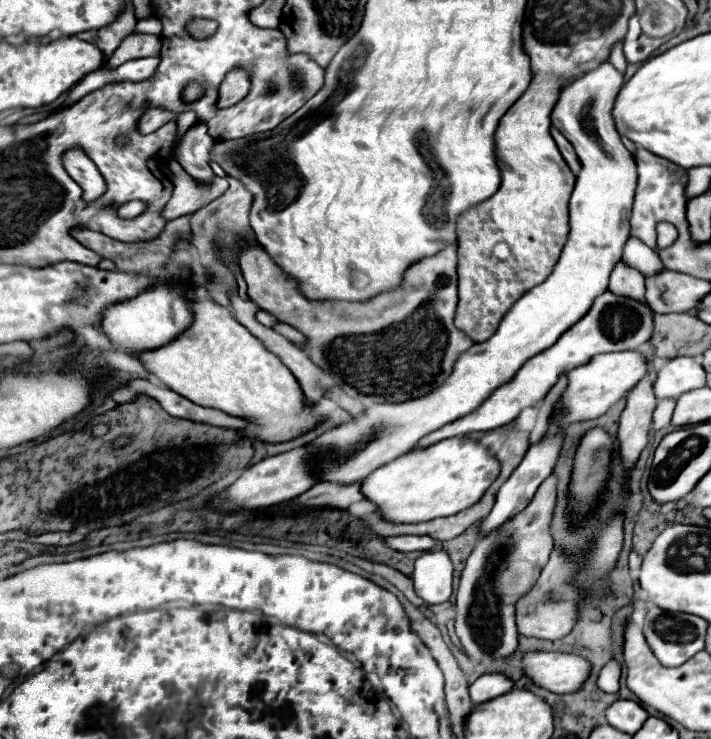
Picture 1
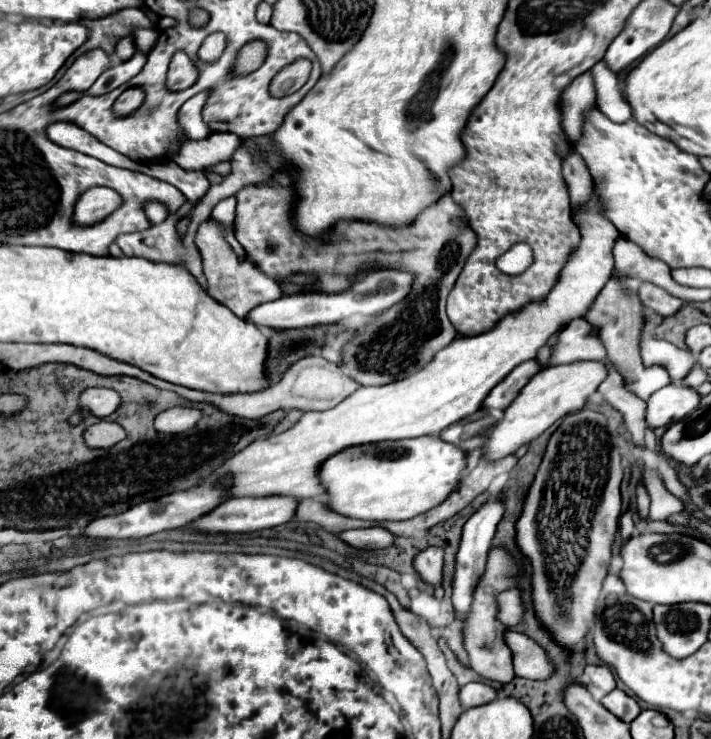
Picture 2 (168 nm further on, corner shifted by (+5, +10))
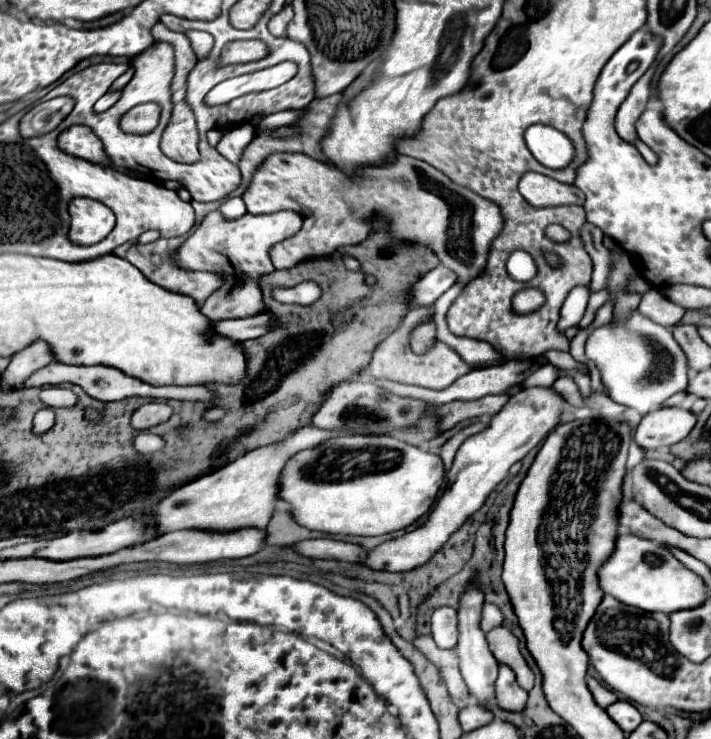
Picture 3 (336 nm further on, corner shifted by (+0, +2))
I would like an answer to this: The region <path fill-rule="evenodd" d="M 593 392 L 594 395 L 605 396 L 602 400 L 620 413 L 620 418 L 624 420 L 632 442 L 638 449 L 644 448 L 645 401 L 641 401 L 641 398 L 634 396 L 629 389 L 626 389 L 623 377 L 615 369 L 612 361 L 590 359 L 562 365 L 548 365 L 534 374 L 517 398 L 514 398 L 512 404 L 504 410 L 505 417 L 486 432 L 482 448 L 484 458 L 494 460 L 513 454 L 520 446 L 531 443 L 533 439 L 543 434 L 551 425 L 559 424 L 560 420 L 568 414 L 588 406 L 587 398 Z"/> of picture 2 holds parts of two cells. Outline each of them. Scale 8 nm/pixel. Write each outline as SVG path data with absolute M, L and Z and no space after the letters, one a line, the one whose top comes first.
M604 359L579 360L562 365L548 365L534 374L530 382L508 408L504 410L502 420L495 423L485 434L482 454L485 459L501 459L513 454L523 444L531 441L551 425L559 424L568 414L588 406L587 398L597 394L600 384L609 375L609 368Z
M609 359L604 361L609 368L609 375L600 384L597 394L603 394L605 397L602 397L602 400L620 413L620 418L624 420L632 442L637 448L644 448L646 403L626 389L623 377L615 369L612 361Z

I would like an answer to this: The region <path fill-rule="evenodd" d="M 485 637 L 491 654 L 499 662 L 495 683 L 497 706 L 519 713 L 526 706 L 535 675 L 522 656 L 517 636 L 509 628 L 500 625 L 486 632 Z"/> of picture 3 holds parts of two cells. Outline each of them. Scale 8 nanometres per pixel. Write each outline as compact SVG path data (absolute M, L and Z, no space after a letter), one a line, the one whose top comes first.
M500 625L485 633L488 647L497 662L510 667L516 676L516 682L523 690L530 691L535 675L530 670L519 648L517 636L509 628Z
M499 664L499 672L495 683L497 706L502 710L516 712L523 711L529 691L523 690L516 682L514 671L506 665Z

